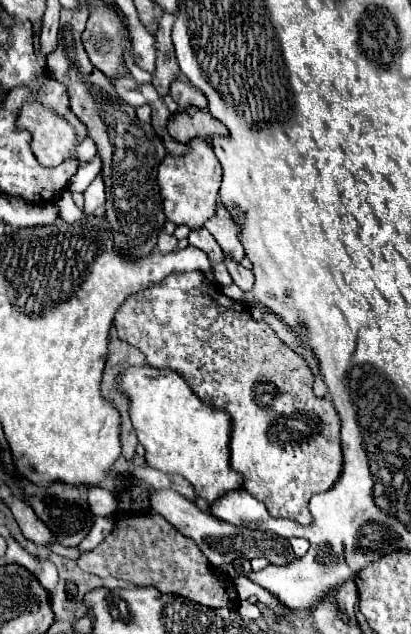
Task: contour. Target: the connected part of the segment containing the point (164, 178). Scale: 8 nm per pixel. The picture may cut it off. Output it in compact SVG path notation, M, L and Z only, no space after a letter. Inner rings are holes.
M189 140L187 152L173 156L167 154L163 162L159 164L159 188L163 196L163 212L167 220L171 220L175 226L189 226L191 230L203 228L205 220L215 216L215 204L217 204L217 192L221 184L221 166L219 160L215 158L213 150L205 140Z

